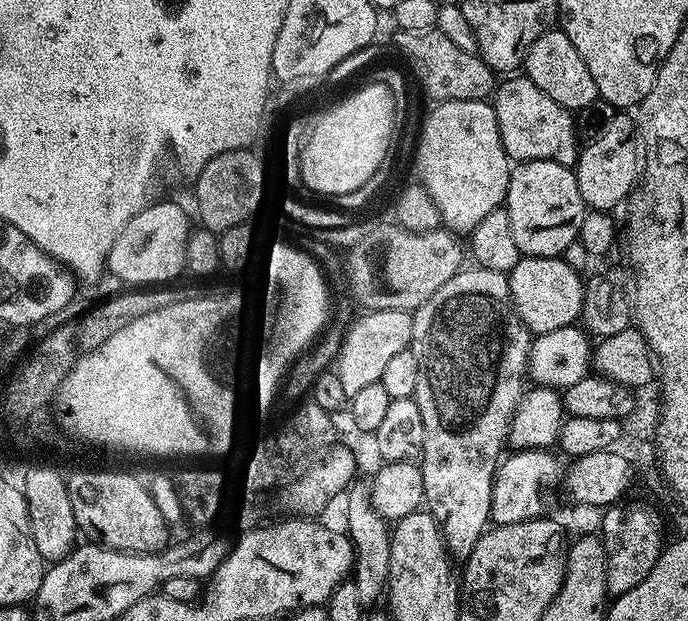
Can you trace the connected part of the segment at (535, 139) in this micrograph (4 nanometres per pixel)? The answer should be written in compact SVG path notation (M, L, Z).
M508 78L504 85L497 87L494 92L494 107L496 109L496 125L500 131L500 141L504 143L504 148L508 151L509 157L516 162L527 162L529 160L551 160L557 155L556 151L561 148L562 151L568 152L572 148L572 120L570 117L569 109L564 108L558 102L554 102L554 98L547 96L542 90L538 90L538 86L534 86L534 82L527 78L521 78L521 80L512 80L516 78Z

